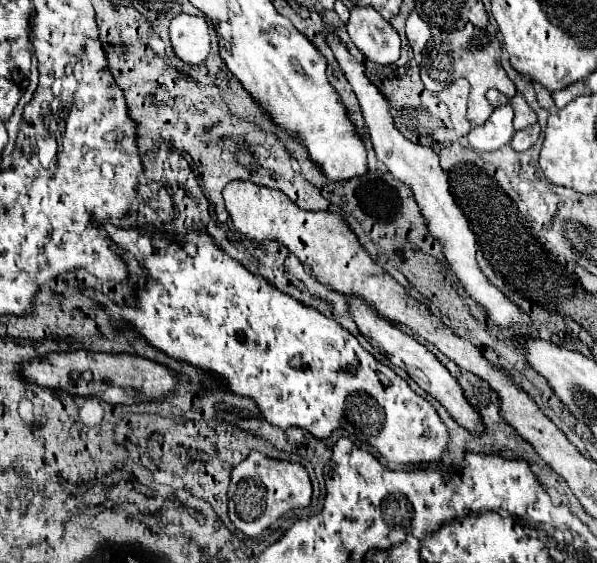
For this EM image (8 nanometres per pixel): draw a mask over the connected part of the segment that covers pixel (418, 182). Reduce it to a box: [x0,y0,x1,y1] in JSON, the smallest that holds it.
[329,33,531,327]

